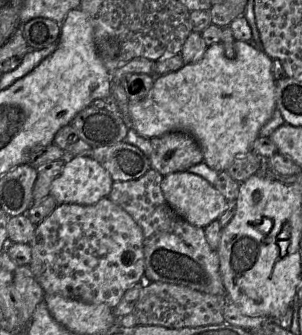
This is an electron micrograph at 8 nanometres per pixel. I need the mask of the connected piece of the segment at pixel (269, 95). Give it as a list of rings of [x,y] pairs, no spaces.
[[[234,40],[235,57],[229,59],[225,56],[224,47],[221,43],[212,44],[208,46],[203,58],[192,64],[185,64],[178,71],[164,74],[161,76],[154,76],[153,87],[148,95],[140,101],[129,101],[128,112],[130,116],[130,127],[134,129],[139,135],[151,139],[161,136],[172,131],[183,131],[190,134],[200,145],[203,153],[203,162],[208,165],[212,170],[221,172],[226,171],[233,161],[247,153],[253,153],[253,145],[256,139],[259,137],[261,128],[271,119],[276,109],[276,80],[272,74],[272,58],[269,57],[263,50],[256,48],[256,43],[251,40],[248,42]]]

